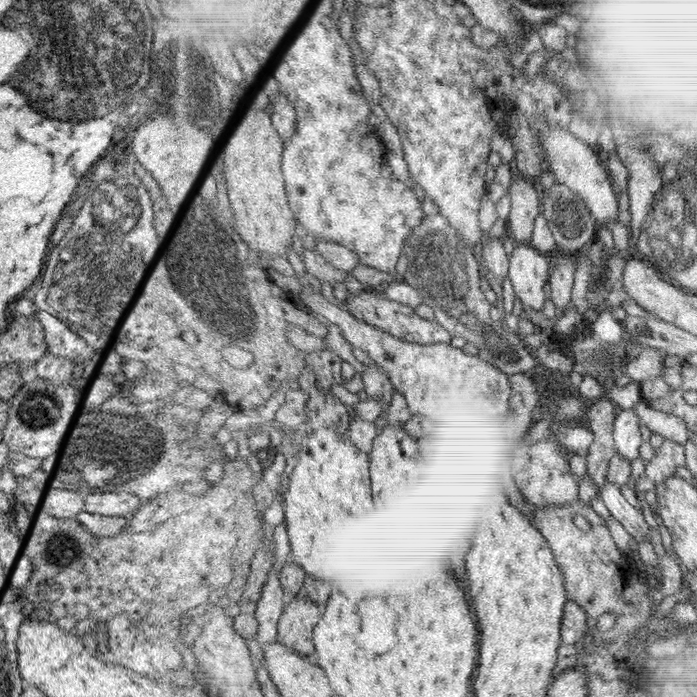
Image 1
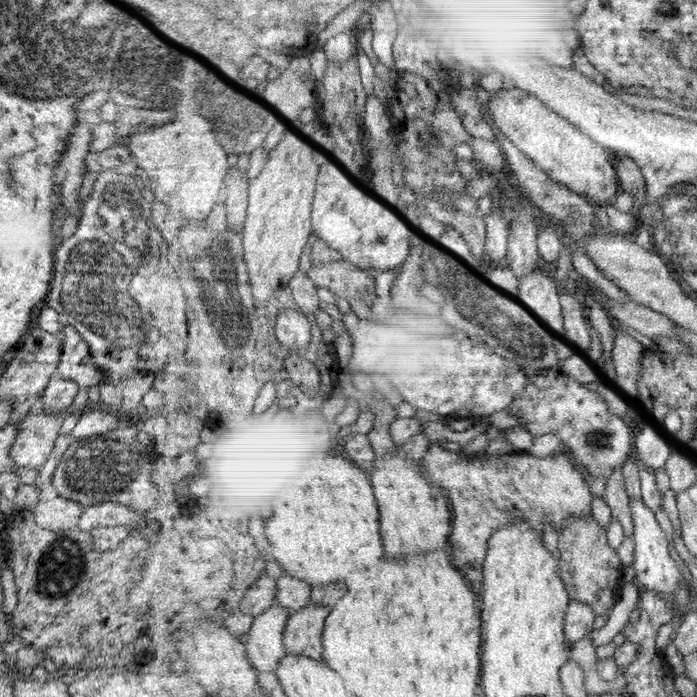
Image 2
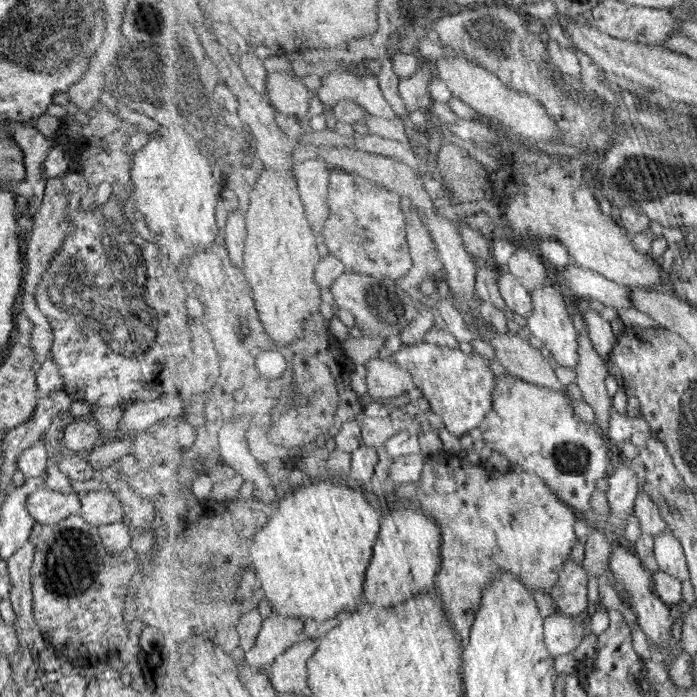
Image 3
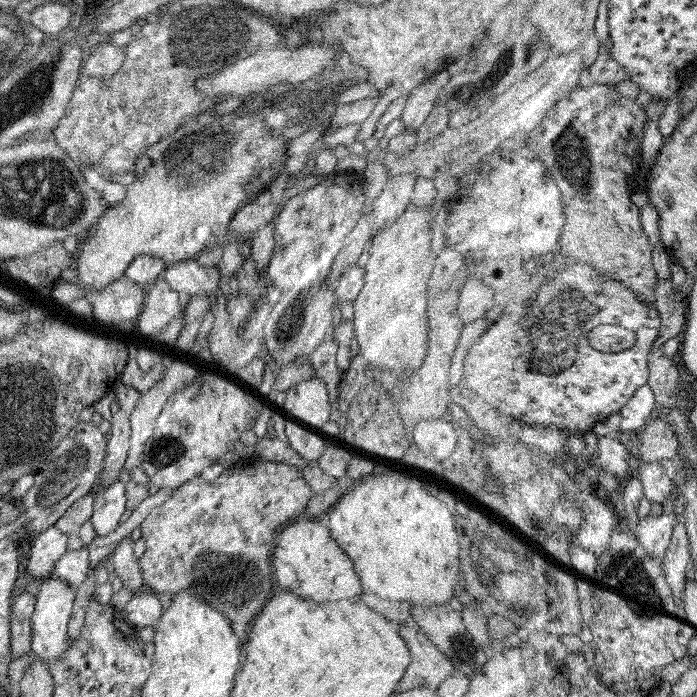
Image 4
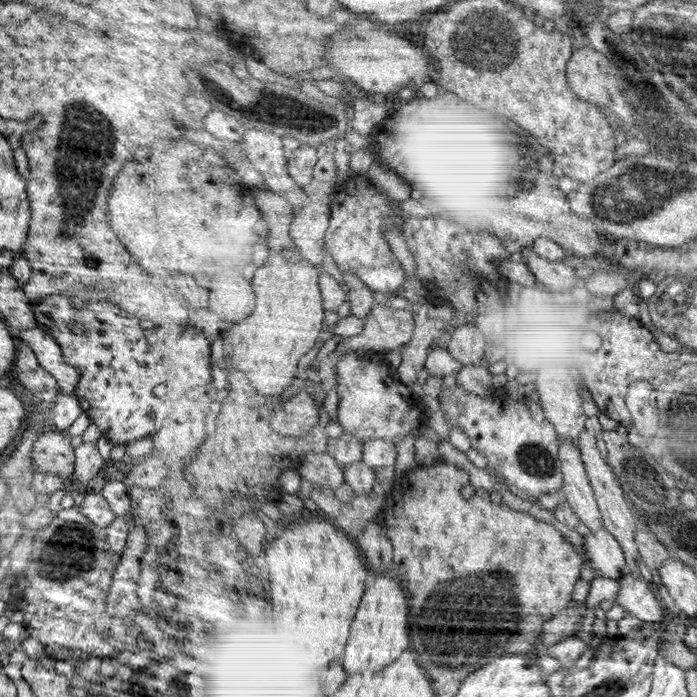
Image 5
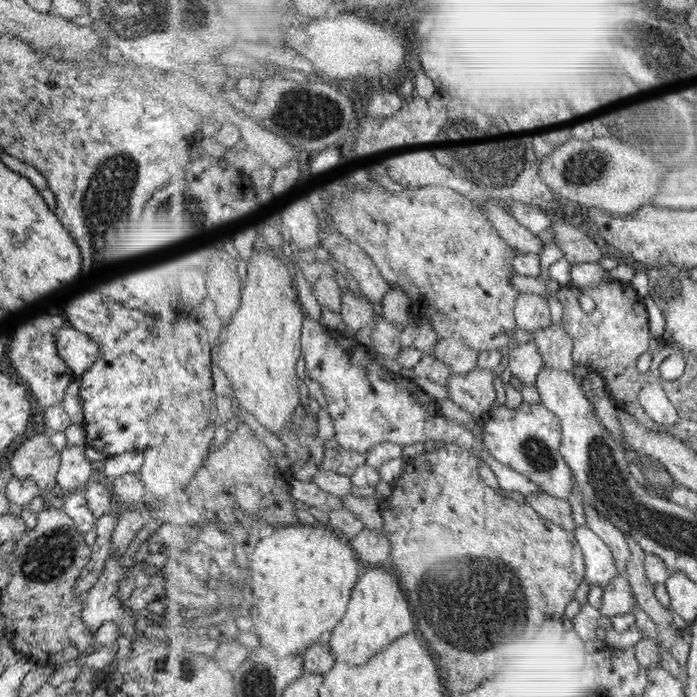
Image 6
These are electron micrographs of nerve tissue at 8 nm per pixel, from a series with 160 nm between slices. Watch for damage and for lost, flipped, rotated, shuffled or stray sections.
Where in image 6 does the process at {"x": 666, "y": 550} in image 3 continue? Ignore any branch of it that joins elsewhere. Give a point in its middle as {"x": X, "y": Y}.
{"x": 688, "y": 598}

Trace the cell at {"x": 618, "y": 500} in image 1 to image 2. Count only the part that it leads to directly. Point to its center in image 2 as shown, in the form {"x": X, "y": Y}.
{"x": 652, "y": 560}

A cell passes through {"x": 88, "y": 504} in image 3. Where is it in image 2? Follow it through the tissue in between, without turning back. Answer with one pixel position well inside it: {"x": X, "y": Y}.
{"x": 104, "y": 514}

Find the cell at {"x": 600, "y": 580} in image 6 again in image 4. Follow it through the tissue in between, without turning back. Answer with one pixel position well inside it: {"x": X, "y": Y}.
{"x": 109, "y": 506}

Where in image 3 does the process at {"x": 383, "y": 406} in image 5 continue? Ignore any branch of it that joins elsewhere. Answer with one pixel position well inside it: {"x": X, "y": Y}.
{"x": 386, "y": 379}

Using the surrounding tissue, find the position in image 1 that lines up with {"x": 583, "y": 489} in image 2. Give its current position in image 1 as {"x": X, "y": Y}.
{"x": 565, "y": 496}

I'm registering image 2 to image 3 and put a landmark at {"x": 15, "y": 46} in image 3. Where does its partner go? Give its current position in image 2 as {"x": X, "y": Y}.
{"x": 2, "y": 52}

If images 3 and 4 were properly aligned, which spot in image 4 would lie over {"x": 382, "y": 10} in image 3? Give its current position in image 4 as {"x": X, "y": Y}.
{"x": 326, "y": 18}

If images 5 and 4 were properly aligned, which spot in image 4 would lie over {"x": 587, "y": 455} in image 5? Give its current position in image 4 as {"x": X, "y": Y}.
{"x": 123, "y": 442}

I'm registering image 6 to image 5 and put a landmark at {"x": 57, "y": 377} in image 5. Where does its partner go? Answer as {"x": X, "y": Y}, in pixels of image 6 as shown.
{"x": 56, "y": 358}

